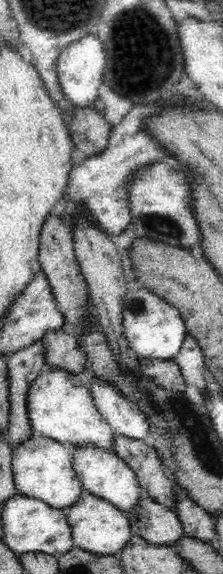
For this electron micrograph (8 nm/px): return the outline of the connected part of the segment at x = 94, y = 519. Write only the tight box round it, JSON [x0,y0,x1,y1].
[64,491,132,556]

